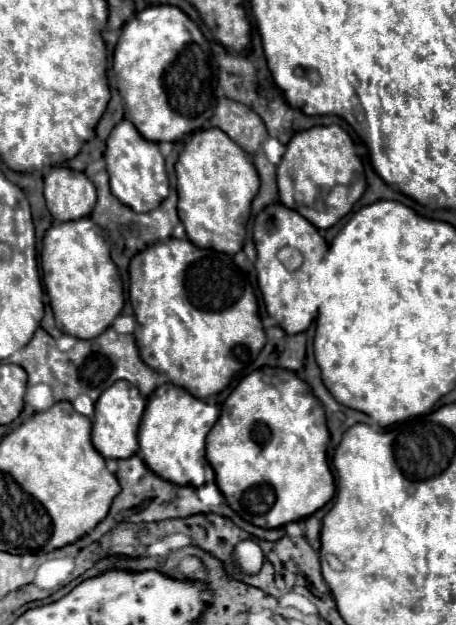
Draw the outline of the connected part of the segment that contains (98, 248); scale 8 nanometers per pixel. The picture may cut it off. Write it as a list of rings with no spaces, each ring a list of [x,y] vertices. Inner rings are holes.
[[[89,217],[55,223],[47,229],[41,249],[42,282],[61,333],[77,339],[93,339],[111,327],[125,304],[123,283],[111,259],[105,233]]]

